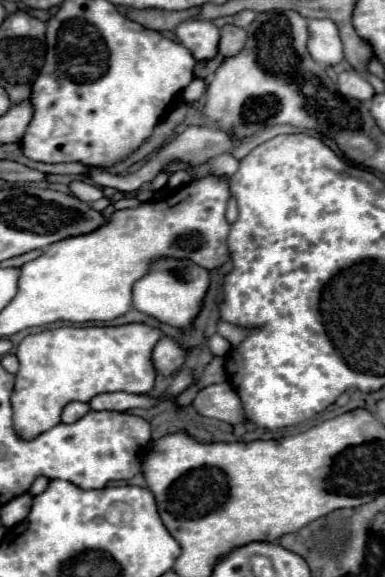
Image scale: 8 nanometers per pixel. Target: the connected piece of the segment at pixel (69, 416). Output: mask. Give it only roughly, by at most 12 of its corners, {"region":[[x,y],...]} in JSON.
{"region":[[72,402],[62,410],[62,422],[72,424],[88,410],[84,402]]}

